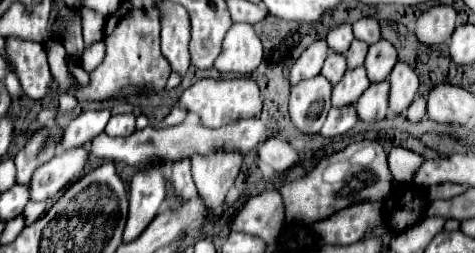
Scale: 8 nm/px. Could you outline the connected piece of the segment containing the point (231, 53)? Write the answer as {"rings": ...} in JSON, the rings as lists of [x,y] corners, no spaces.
{"rings":[[[233,23],[223,41],[223,51],[215,67],[221,73],[245,75],[259,67],[263,61],[263,43],[249,23]]]}

